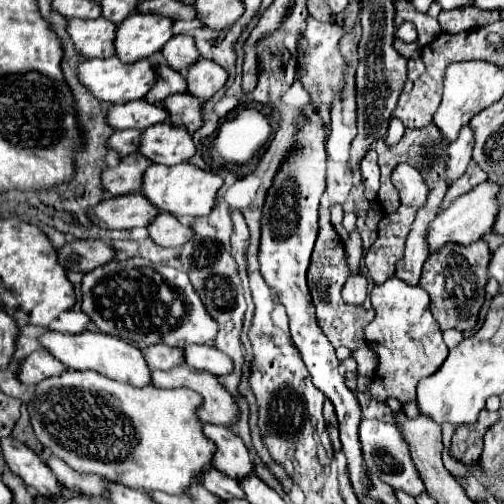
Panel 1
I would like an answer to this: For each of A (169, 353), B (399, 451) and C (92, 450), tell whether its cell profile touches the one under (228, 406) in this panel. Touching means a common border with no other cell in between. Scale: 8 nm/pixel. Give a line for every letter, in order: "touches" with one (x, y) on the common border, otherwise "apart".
A: touches (169, 369)
B: apart
C: touches (189, 389)

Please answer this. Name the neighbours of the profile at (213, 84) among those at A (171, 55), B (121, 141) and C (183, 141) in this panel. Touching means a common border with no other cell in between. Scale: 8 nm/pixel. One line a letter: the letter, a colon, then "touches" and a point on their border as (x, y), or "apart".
A: touches (192, 65)
B: apart
C: apart

